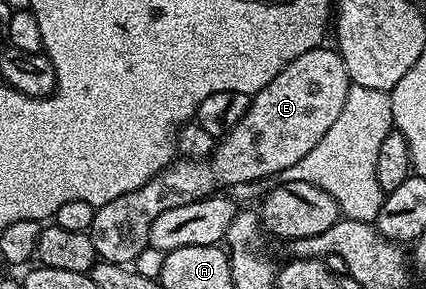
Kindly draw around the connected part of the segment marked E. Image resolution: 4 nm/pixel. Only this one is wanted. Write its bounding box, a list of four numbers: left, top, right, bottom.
[87,45,351,266]

